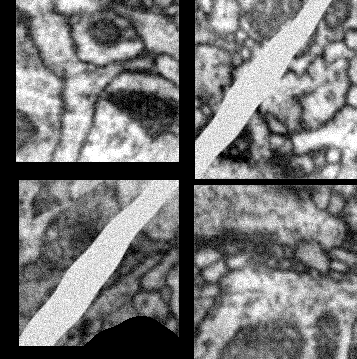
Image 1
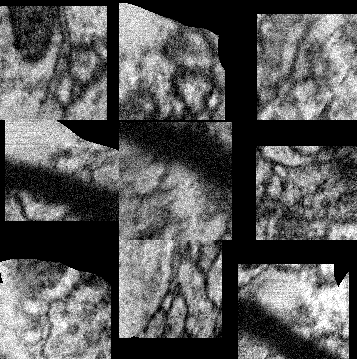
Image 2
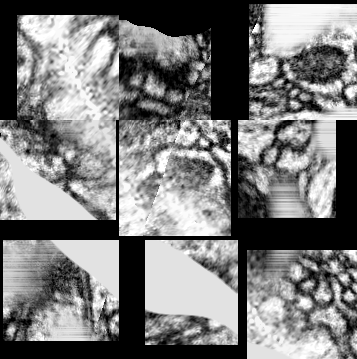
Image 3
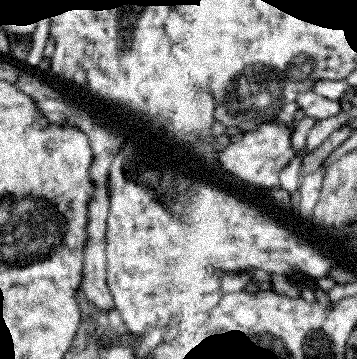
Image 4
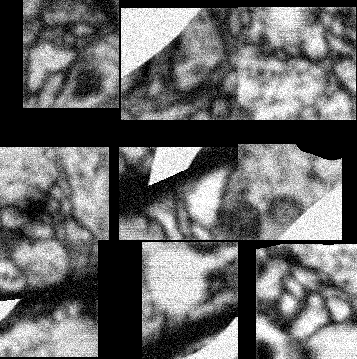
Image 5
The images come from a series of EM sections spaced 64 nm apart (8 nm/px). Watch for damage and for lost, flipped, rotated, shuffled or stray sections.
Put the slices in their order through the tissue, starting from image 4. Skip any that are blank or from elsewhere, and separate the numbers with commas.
4, 1, 5, 3, 2

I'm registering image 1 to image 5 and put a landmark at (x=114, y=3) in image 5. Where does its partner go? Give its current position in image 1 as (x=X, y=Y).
(x=240, y=229)

